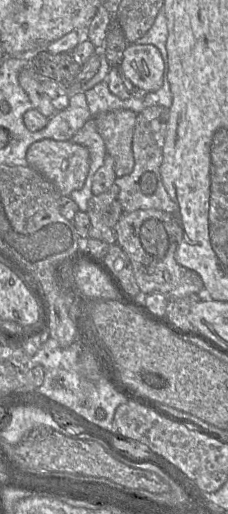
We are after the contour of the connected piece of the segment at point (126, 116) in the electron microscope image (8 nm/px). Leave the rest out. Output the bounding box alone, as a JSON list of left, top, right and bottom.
[94,110,137,177]

